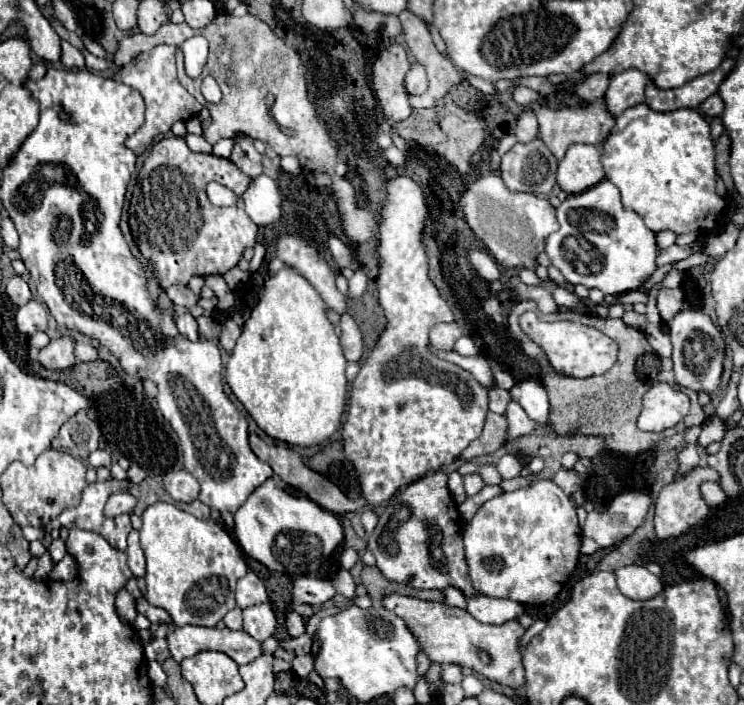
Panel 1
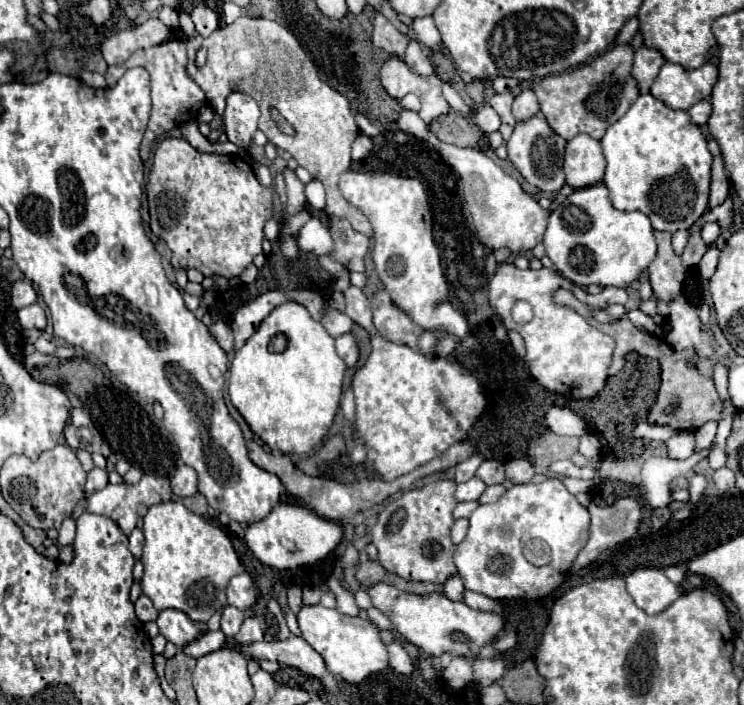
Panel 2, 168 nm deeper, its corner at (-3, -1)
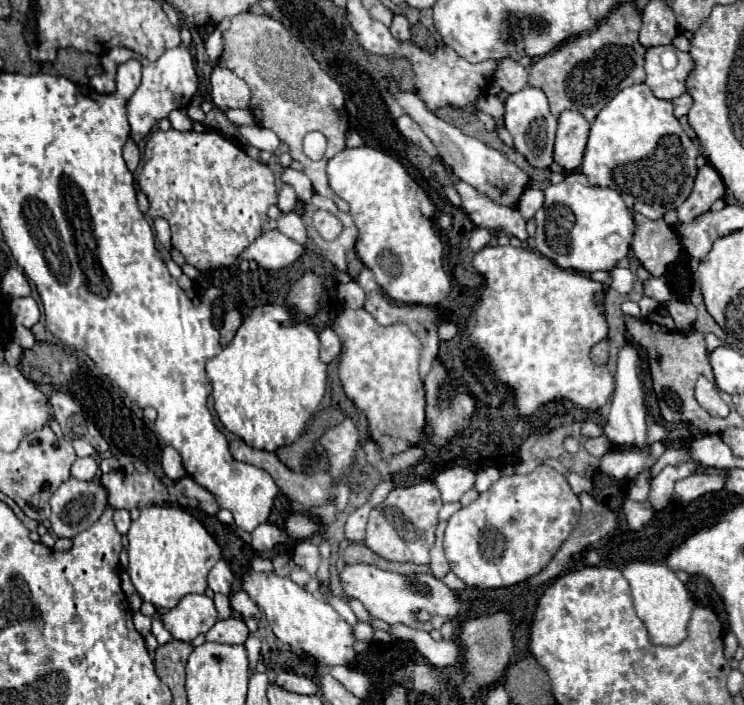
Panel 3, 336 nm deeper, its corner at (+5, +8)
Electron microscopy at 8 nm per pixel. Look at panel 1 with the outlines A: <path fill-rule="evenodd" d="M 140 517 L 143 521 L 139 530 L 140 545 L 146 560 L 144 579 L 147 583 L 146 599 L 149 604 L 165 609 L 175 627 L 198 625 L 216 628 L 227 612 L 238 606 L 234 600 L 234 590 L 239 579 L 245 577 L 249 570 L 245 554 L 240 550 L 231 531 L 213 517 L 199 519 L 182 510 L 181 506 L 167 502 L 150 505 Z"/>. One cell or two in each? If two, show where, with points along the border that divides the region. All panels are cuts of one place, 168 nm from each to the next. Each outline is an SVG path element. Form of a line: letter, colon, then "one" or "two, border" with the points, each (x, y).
A: one

